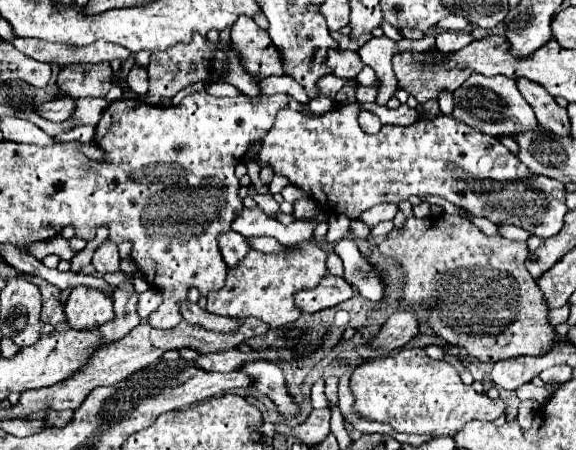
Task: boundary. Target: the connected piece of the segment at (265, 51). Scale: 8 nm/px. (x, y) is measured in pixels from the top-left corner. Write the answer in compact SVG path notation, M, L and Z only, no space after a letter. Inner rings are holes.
M238 18L232 26L232 42L240 50L244 68L258 78L282 76L284 66L266 30L256 26L252 18Z

